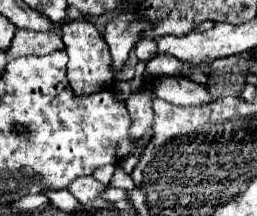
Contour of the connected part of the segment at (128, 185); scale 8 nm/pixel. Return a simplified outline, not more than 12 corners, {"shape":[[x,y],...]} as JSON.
{"shape":[[115,164],[115,174],[111,186],[125,192],[135,188],[131,176],[125,174],[119,164]]}

